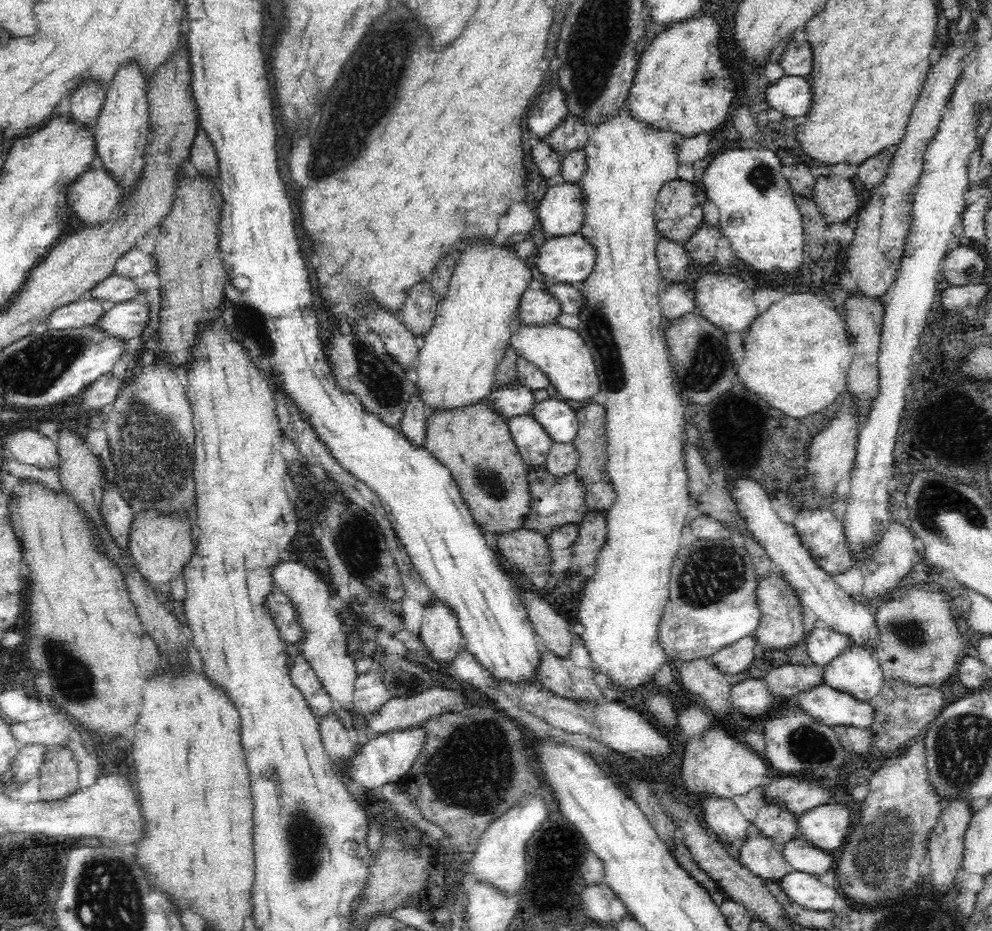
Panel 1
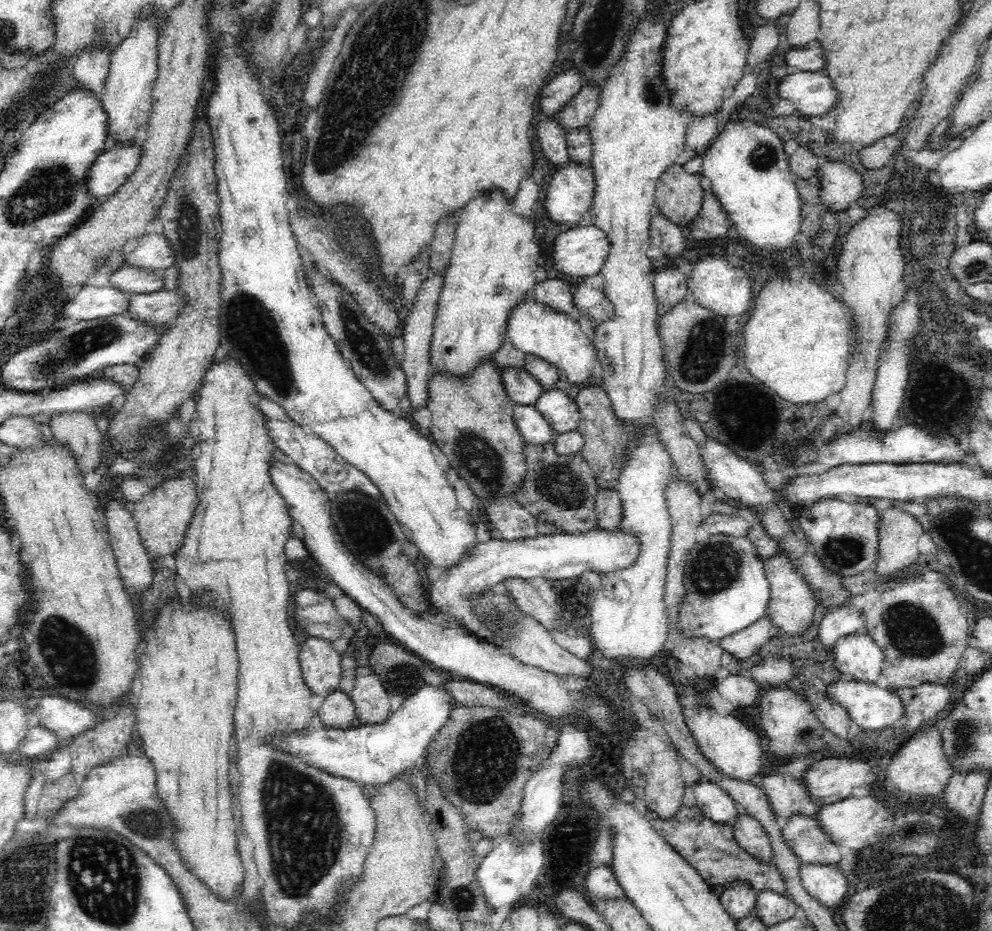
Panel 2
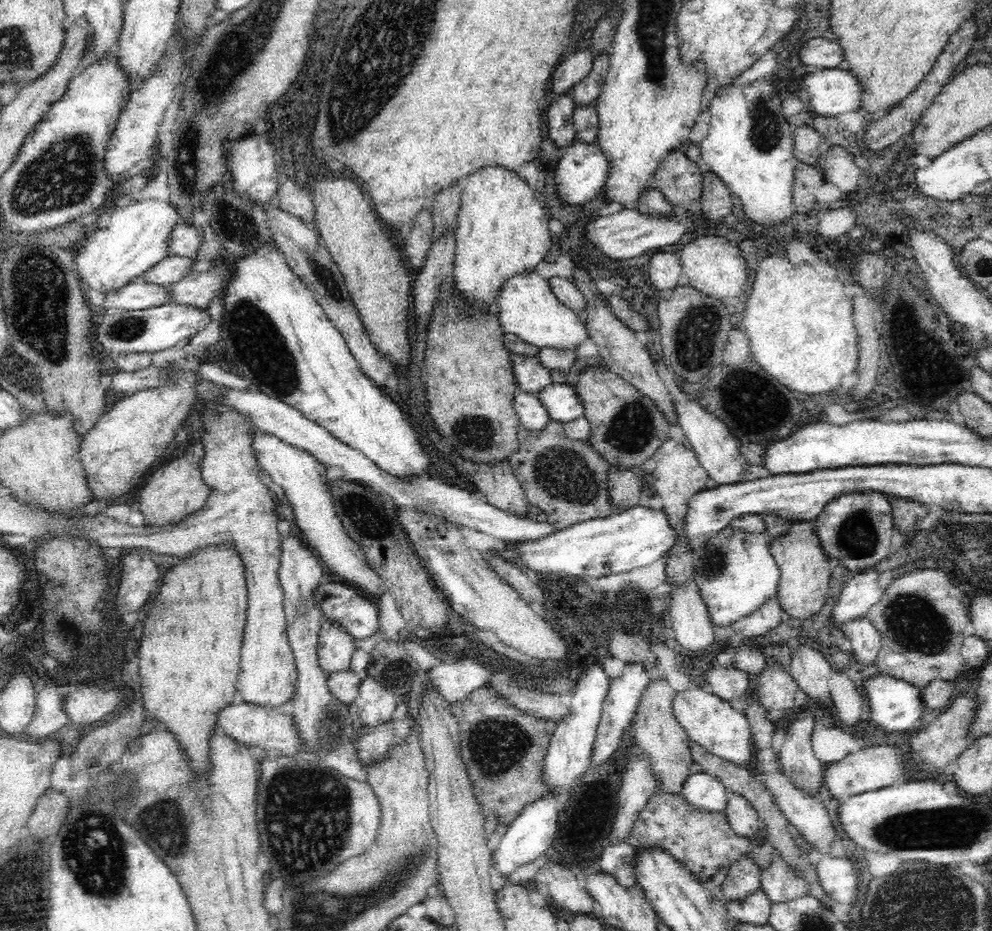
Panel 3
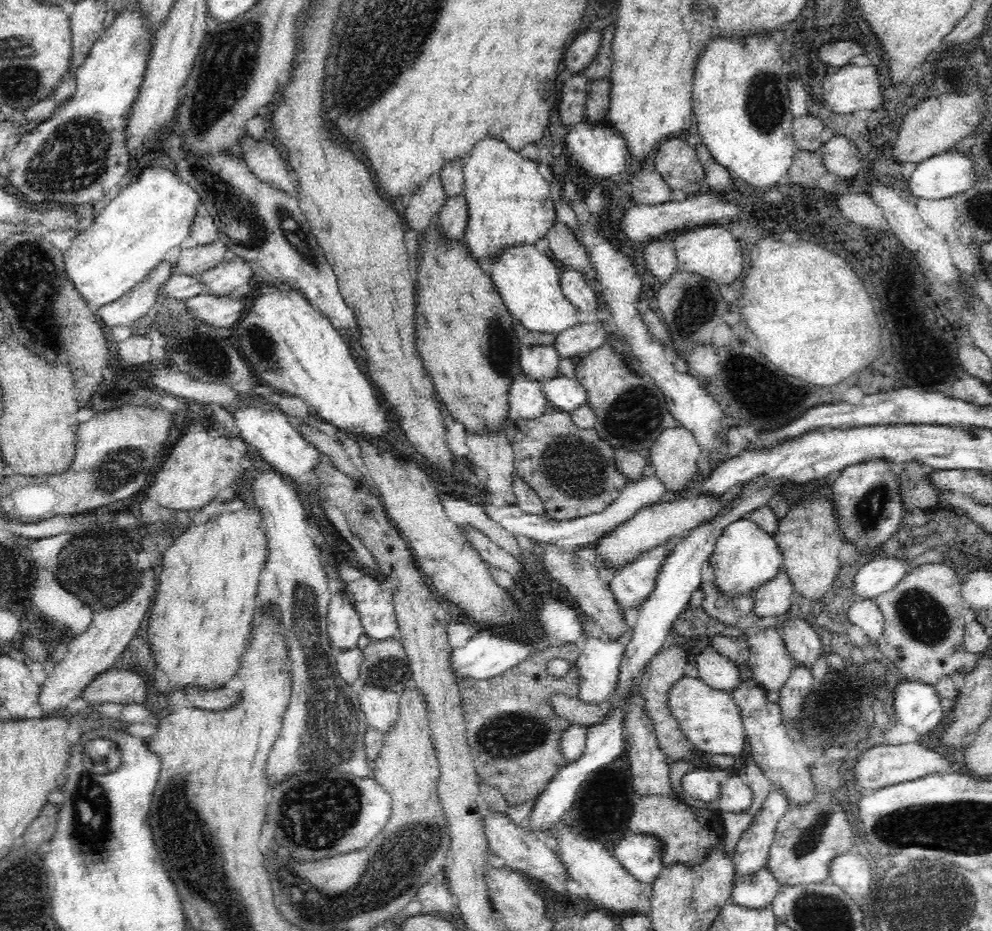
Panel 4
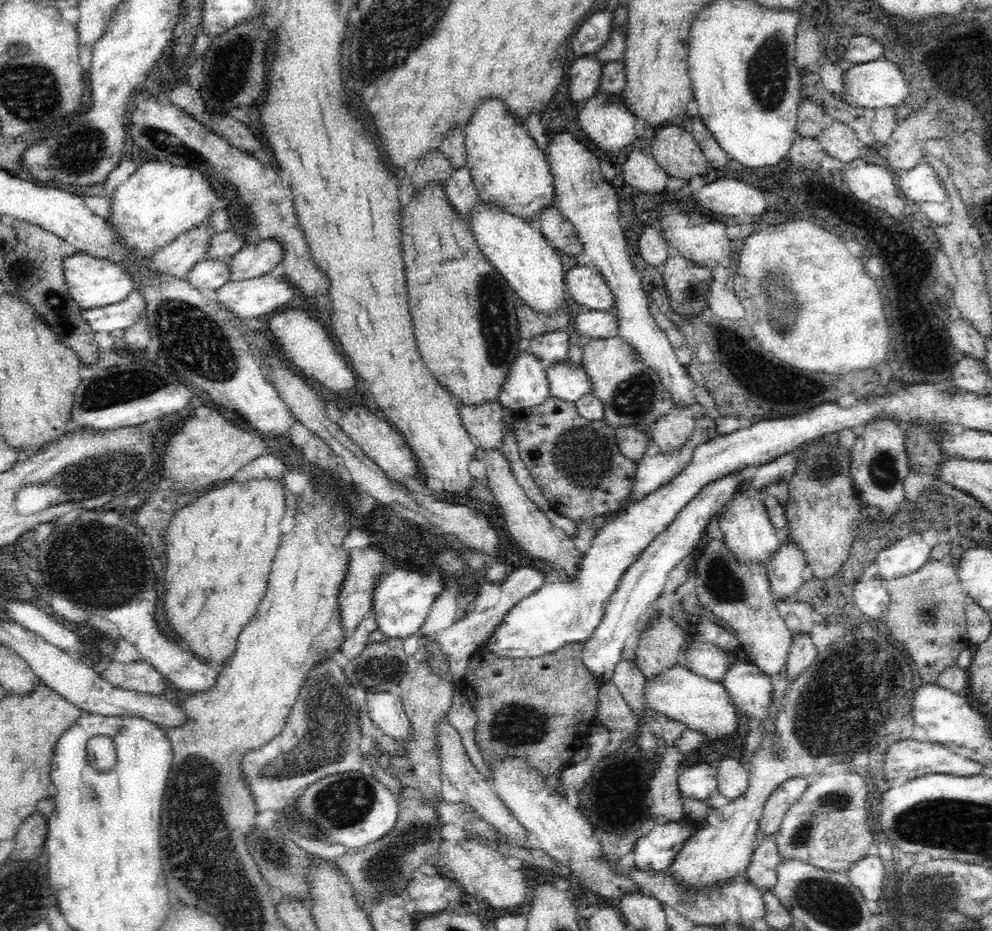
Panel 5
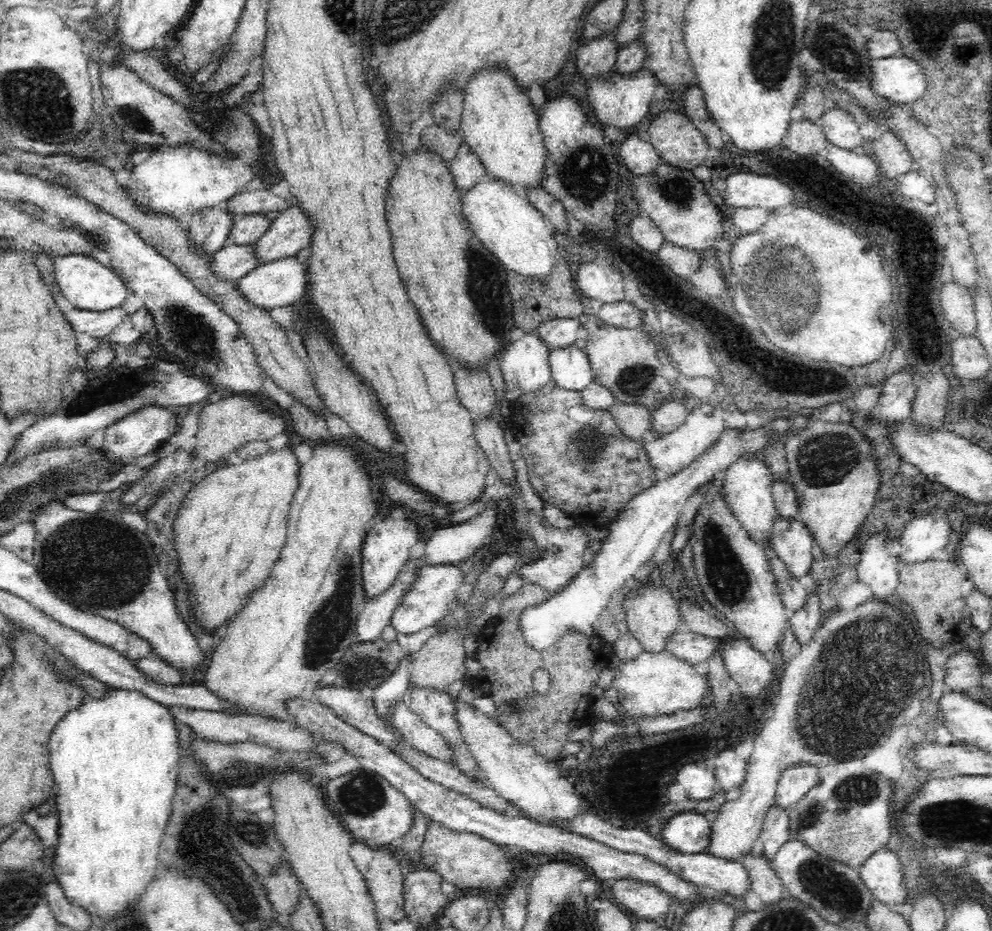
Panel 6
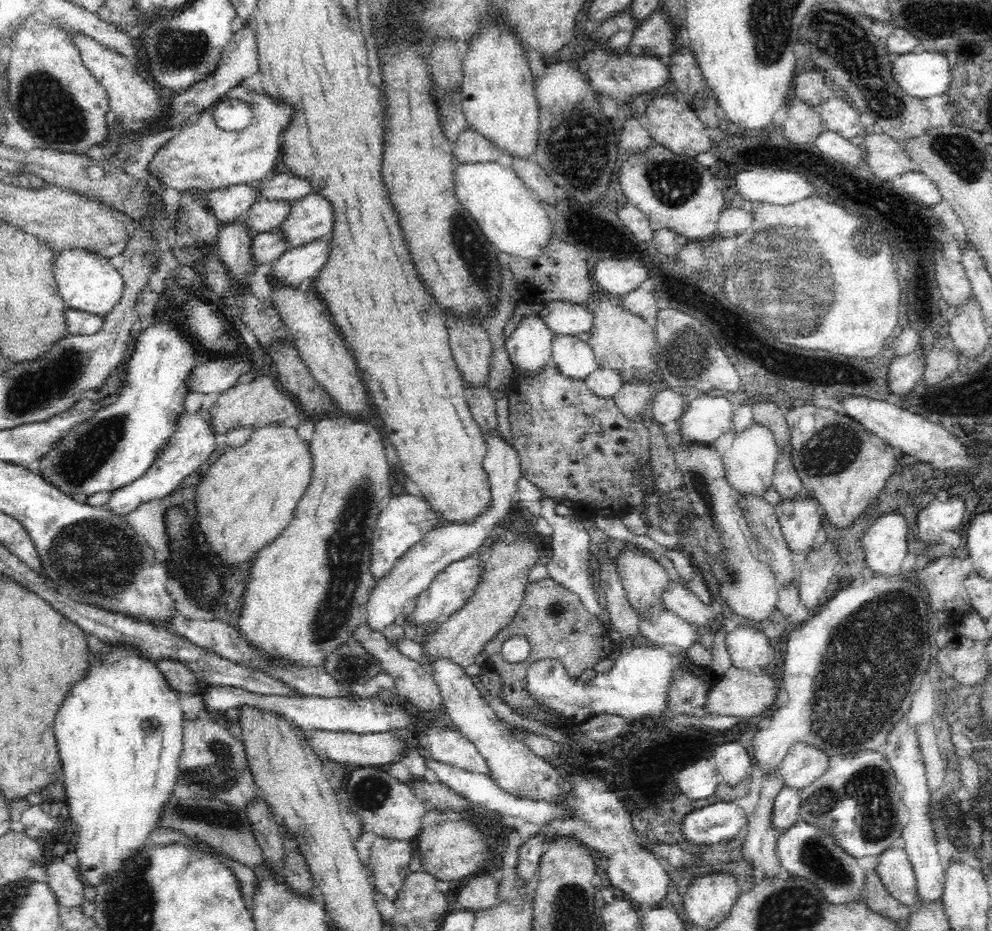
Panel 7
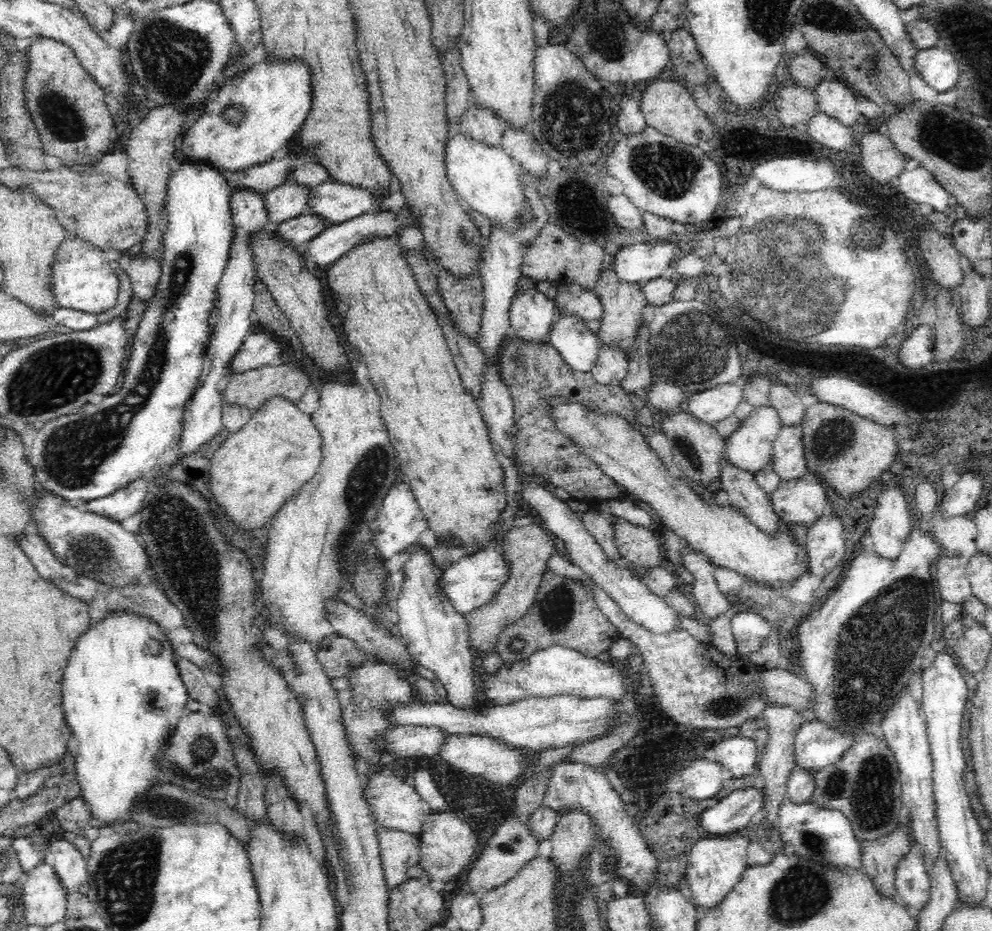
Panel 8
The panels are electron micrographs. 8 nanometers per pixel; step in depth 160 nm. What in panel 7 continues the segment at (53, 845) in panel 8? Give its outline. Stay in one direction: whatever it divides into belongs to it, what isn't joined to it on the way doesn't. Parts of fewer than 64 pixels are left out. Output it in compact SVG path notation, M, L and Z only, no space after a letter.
M73 855L56 856L50 860L47 869L48 880L52 891L58 897L60 905L80 907L84 900L84 879L76 869Z

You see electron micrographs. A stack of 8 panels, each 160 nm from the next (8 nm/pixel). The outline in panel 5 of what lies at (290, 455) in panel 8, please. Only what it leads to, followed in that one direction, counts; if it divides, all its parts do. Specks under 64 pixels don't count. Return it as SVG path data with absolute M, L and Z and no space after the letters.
M284 476L239 481L234 478L209 485L188 504L175 510L169 522L164 554L164 617L166 623L204 661L222 664L235 648L237 636L252 618L269 585L271 566L279 547L280 522L286 512Z

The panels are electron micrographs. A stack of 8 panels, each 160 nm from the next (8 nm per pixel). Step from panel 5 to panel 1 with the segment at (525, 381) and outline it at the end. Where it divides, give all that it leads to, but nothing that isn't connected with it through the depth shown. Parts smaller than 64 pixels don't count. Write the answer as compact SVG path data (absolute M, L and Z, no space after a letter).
M531 412L520 413L507 419L512 439L516 442L520 455L526 461L527 466L545 463L553 439L542 427L540 421L536 420Z

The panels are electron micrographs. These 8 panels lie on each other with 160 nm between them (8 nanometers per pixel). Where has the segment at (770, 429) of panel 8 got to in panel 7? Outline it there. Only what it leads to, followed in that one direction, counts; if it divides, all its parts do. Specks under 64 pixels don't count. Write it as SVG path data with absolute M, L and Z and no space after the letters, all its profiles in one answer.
M754 421L743 432L733 435L730 449L724 454L724 466L726 477L733 489L742 494L764 494L772 485L775 462L779 454L779 446L775 442L774 433L768 426Z

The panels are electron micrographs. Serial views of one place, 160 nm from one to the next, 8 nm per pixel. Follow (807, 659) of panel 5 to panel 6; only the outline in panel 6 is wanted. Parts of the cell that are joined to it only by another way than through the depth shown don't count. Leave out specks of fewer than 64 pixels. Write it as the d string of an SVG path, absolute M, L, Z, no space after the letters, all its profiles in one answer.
M810 585L808 589L808 598L804 604L794 610L794 615L788 620L794 636L796 636L800 645L807 643L814 634L816 627L821 623L824 612L820 609L820 596L818 588Z

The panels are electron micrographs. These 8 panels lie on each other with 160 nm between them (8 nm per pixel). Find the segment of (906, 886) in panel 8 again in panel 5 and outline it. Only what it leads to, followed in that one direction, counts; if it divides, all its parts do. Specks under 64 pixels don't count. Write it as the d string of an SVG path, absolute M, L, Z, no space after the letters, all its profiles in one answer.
M886 854L880 856L868 855L863 860L854 863L848 871L850 881L862 891L868 901L878 901L882 897L886 857Z

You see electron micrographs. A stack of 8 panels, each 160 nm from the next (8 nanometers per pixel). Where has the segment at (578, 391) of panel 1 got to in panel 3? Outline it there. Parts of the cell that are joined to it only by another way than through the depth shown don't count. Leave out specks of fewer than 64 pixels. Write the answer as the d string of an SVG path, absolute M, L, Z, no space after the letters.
M529 269L511 274L499 288L495 309L499 312L501 327L508 334L516 334L521 340L539 348L577 348L583 344L589 333L570 308L560 303L552 293L550 281Z

